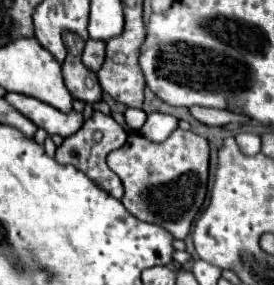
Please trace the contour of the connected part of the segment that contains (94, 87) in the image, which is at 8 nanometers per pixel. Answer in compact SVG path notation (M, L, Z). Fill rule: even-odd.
M64 33L62 35L64 45L66 45L66 61L62 63L62 73L64 73L64 83L70 95L82 103L96 103L102 99L102 87L96 79L94 71L88 71L82 63L82 51L84 51L84 41L76 33Z

